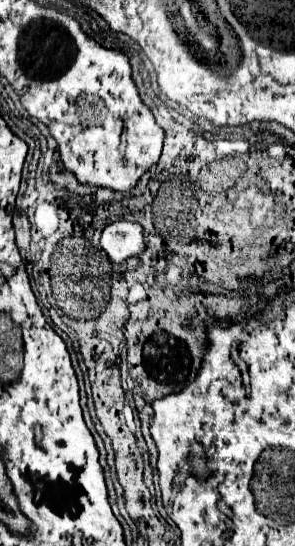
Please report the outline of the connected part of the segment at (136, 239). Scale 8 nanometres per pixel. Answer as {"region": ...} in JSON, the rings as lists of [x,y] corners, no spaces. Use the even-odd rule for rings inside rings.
{"region":[[[127,220],[109,224],[101,234],[101,248],[107,252],[109,260],[111,256],[113,258],[123,256],[121,260],[111,260],[111,262],[125,262],[129,256],[139,256],[145,250],[143,228]]]}

